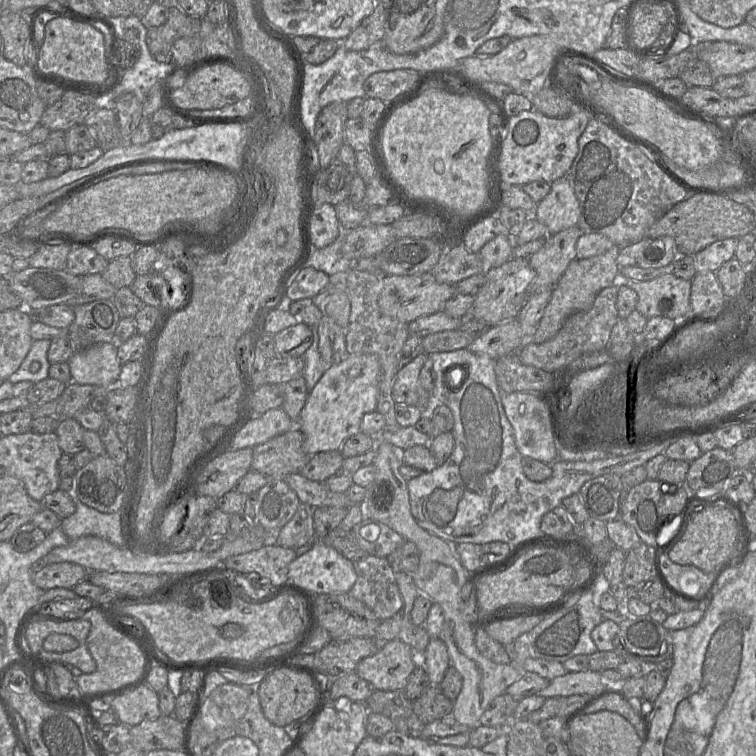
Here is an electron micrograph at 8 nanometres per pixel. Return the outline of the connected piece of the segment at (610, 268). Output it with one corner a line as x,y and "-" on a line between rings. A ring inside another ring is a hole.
613,245
603,254
586,259
575,259
567,267
552,291
551,299
533,336
533,342
543,343
553,338
561,329
564,321
573,313
591,308
596,295
604,288
617,284
620,267
617,257
622,247

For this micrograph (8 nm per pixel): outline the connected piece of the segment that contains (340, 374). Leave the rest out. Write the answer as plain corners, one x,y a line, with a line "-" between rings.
349,354
341,362
327,368
314,388
309,392
297,426
304,435
303,450
312,456
319,452
340,450
343,443
360,431
365,414
376,411
380,364
374,354

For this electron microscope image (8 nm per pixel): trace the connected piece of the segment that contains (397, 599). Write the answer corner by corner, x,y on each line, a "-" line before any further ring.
366,555
353,562
357,579
350,595
363,602
380,621
399,613
403,600
388,559

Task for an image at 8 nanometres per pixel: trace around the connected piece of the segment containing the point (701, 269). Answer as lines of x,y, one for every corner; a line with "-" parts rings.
726,238
713,242
694,255
697,273
716,272
725,262
735,257
738,238

